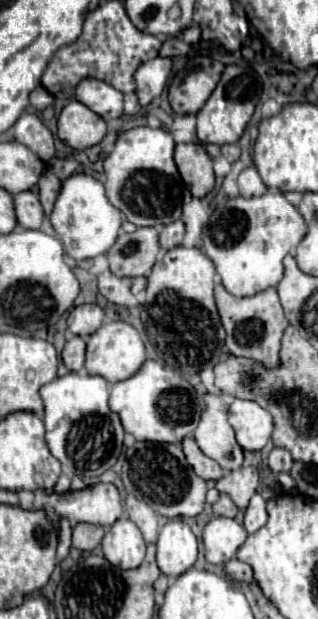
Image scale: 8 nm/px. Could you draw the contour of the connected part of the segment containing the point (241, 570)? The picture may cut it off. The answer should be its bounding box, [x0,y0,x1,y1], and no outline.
[224,559,252,583]

